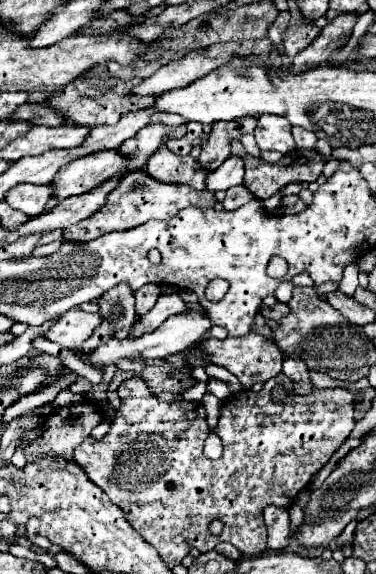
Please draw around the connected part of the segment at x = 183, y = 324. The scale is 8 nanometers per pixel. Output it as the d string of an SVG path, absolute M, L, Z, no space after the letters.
M186 310L184 314L176 314L172 318L168 318L158 330L154 330L152 334L144 334L142 338L126 338L122 342L118 342L116 338L112 338L108 344L100 346L90 358L88 364L94 368L104 370L110 364L116 364L120 358L144 358L144 360L156 360L156 358L166 358L168 354L176 354L176 352L184 352L190 346L198 344L202 340L202 336L212 328L210 318L204 312L198 310Z

